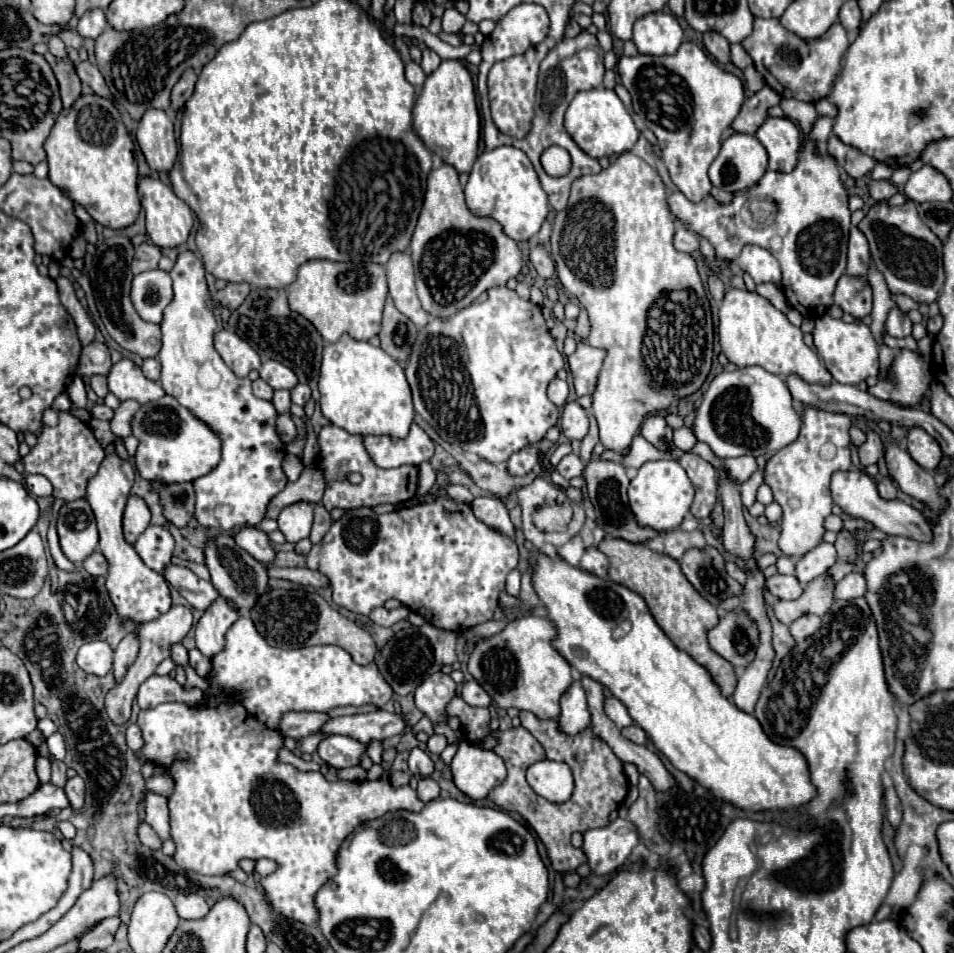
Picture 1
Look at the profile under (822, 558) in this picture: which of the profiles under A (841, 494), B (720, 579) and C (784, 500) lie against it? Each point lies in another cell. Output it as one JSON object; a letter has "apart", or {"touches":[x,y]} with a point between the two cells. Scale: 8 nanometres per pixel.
{"A":"apart","B":"apart","C":{"touches":[807,551]}}

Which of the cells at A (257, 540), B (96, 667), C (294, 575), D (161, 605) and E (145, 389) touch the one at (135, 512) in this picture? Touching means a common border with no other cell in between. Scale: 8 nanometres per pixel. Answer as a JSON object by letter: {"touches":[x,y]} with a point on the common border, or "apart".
{"A":"apart","B":"apart","C":"apart","D":{"touches":[121,523]},"E":"apart"}

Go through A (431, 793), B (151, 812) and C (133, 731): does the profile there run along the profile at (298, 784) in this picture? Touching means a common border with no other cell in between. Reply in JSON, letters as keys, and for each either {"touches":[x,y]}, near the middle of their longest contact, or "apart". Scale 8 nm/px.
{"A":{"touches":[418,797]},"B":{"touches":[168,817]},"C":{"touches":[141,736]}}

